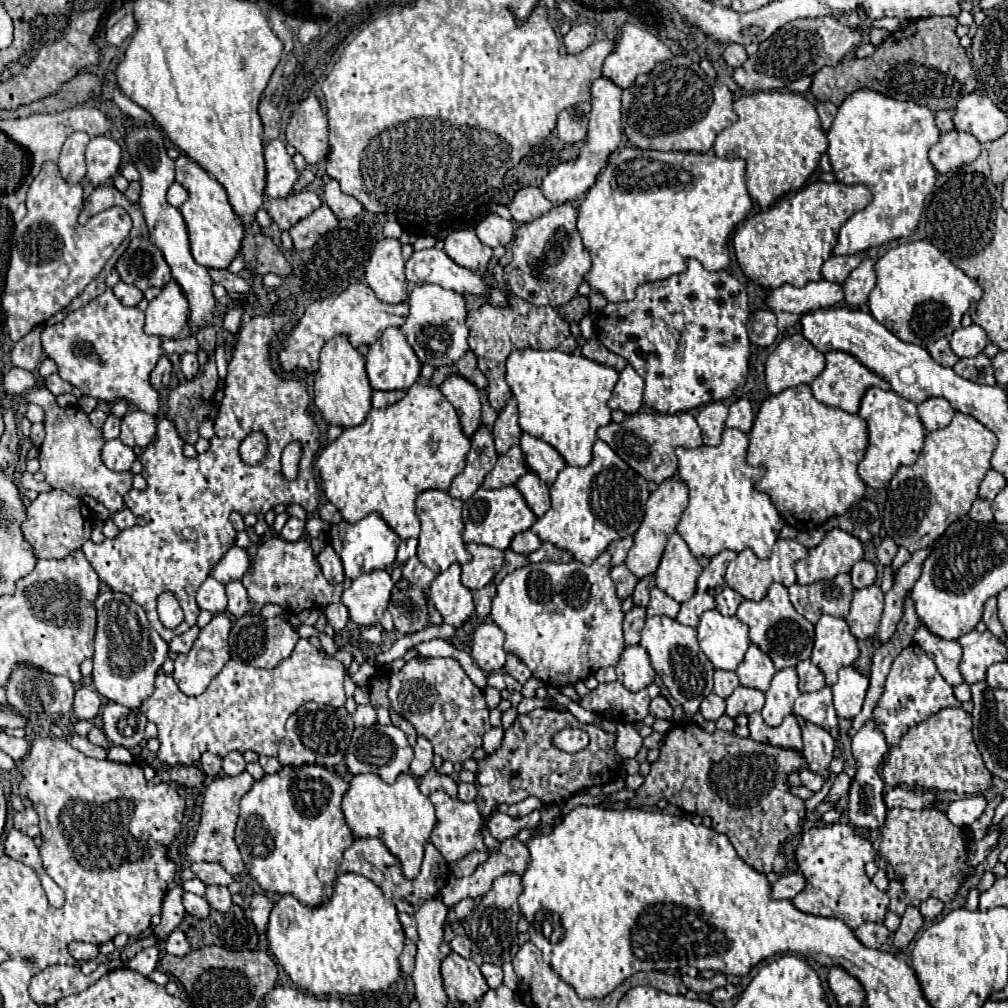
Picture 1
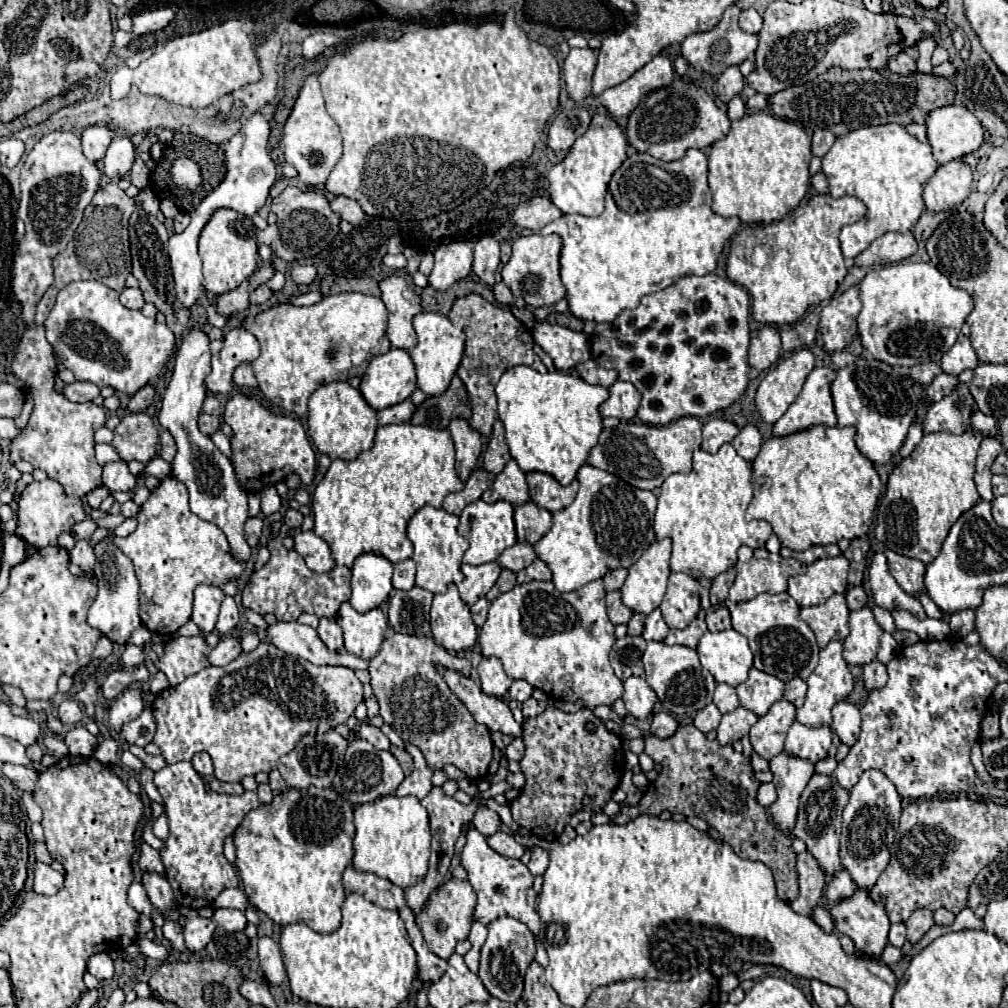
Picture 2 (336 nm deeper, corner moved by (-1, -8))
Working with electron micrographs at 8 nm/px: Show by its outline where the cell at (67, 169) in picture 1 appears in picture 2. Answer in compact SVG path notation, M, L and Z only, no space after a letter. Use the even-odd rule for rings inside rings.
M91 125L83 131L83 137L81 137L81 147L83 147L83 155L97 163L103 159L109 143L113 139L113 131L103 127L103 125Z

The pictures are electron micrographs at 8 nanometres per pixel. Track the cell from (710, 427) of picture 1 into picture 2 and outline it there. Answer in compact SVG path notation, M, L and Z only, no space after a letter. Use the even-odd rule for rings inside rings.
M711 419L703 425L703 443L701 449L715 453L723 443L729 443L735 433L739 433L739 427L725 419Z

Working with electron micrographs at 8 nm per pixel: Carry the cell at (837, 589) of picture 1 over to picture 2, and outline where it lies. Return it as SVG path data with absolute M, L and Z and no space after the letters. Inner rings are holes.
M835 593L821 605L803 607L801 619L811 627L817 637L819 647L823 649L831 639L843 641L849 635L849 607L845 595Z

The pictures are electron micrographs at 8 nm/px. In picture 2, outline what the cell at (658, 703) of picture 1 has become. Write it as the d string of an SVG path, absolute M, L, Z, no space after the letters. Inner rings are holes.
M655 713L653 723L651 723L651 733L659 739L667 739L675 733L679 723L669 715L669 713Z

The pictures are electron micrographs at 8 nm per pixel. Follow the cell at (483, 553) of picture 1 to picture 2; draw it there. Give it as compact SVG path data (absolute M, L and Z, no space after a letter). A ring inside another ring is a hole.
M497 561L477 565L477 567L463 563L461 571L463 571L465 579L459 583L459 595L471 607L481 595L485 595L495 585L495 581L501 573L501 567Z

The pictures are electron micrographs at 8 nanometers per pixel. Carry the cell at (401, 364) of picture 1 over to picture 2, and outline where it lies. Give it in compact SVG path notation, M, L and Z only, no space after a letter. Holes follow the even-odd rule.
M395 347L369 363L359 385L365 401L375 411L409 399L415 389L415 363L405 349Z

